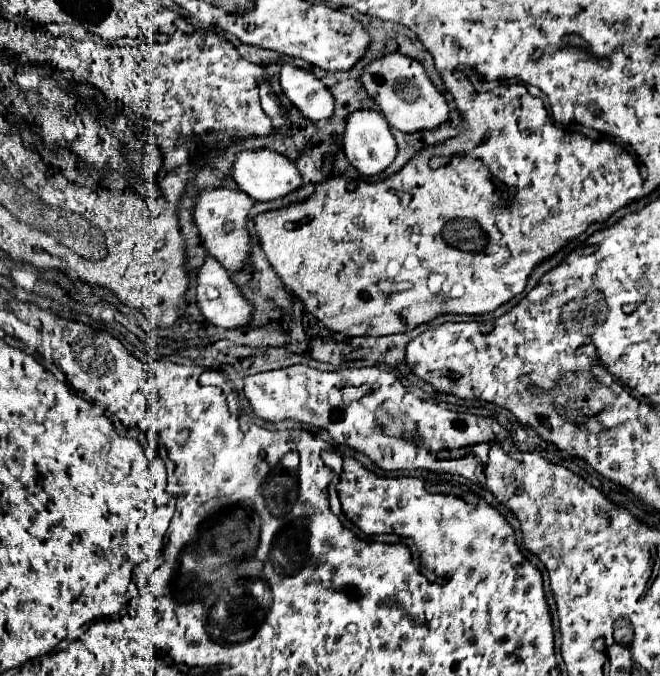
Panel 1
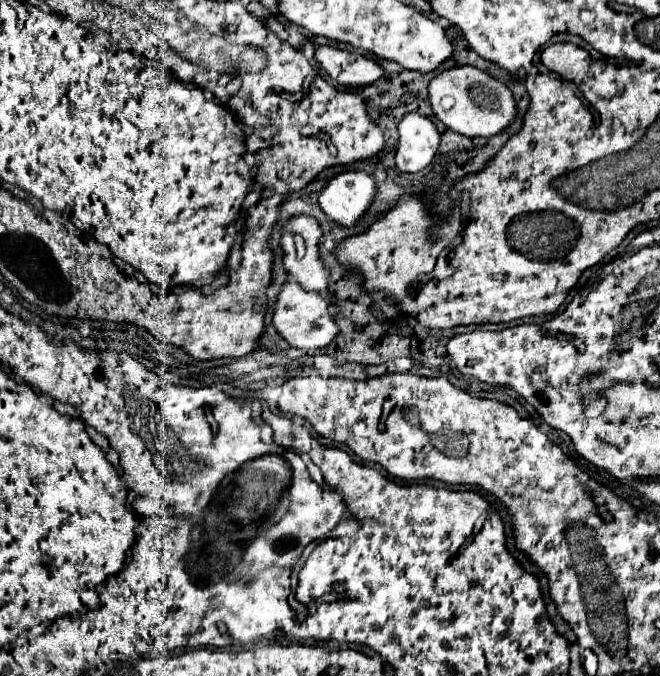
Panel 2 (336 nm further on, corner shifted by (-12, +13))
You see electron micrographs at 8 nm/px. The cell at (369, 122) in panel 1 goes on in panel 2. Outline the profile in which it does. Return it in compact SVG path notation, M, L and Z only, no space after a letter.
M407 114L399 122L399 148L395 156L397 168L401 172L421 172L435 158L439 142L441 134L429 118Z

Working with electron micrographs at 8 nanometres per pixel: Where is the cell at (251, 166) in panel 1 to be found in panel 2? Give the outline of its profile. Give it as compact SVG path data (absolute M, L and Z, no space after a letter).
M343 172L321 190L321 210L339 226L353 228L369 210L377 194L377 182L365 172Z

